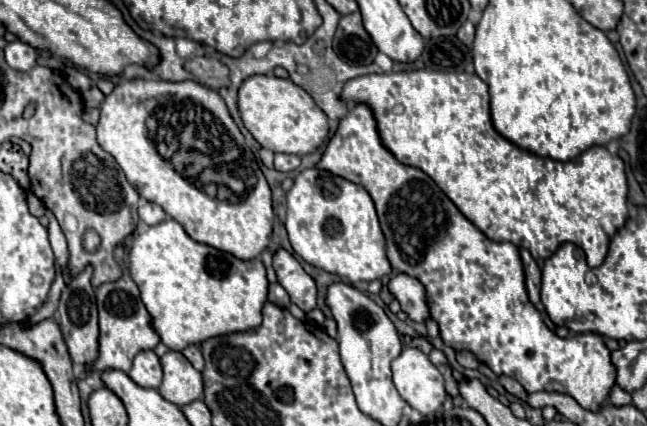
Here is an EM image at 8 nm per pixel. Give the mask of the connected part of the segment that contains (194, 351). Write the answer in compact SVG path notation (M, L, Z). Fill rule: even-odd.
M188 346L182 354L188 358L188 362L190 362L196 370L200 370L200 372L202 372L202 368L204 368L204 358L202 358L200 348L196 348L196 346Z

